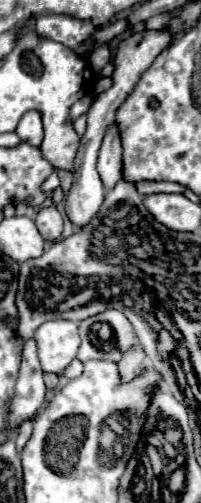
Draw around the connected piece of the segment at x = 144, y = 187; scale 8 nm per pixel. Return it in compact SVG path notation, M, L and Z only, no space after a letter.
M139 181L137 191L141 195L151 193L185 193L185 187L179 183L167 183L167 181Z

